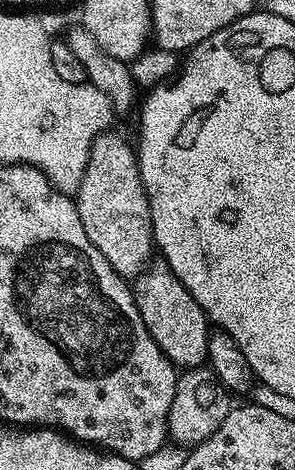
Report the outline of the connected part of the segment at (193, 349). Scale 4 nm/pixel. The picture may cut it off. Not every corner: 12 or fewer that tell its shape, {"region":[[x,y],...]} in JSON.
{"region":[[159,260],[134,279],[137,312],[176,368],[207,361],[207,313]]}

